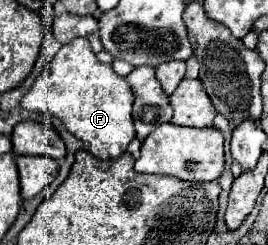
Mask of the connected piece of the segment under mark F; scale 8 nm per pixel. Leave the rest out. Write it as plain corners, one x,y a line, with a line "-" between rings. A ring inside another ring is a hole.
83,38
61,46
49,68
33,82
33,86
21,100
21,108
25,108
27,112
59,118
63,126
75,138
83,140
85,148
101,160
121,156
127,150
129,142
135,138
131,104
131,86
123,76
117,76
109,64
101,64

